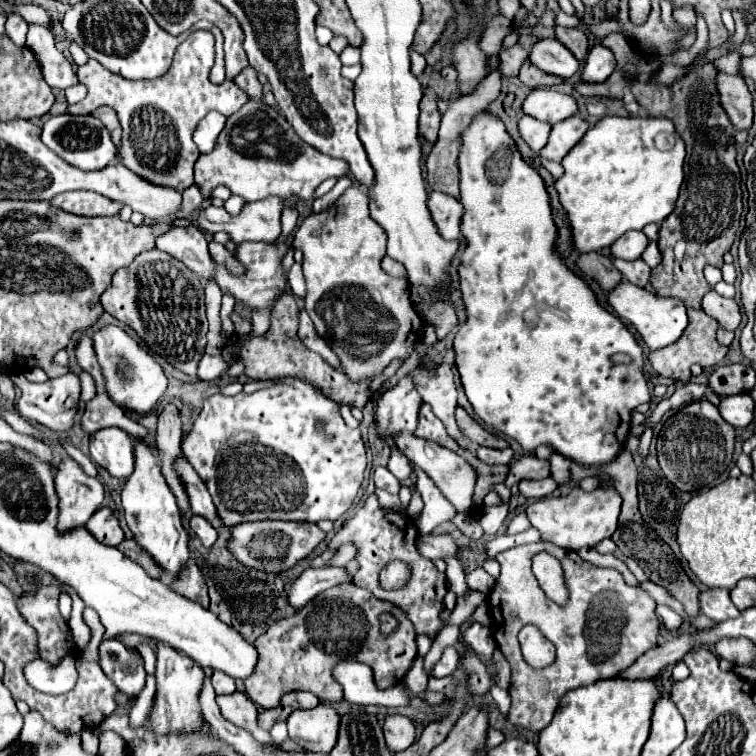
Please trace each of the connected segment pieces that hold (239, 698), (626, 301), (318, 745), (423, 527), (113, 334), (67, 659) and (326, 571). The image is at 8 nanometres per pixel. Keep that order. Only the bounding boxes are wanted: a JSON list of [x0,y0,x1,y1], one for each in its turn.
[[216,692,281,749],[608,280,688,350],[288,704,340,754],[410,462,458,534],[92,326,166,414],[24,652,76,694],[288,566,352,608]]

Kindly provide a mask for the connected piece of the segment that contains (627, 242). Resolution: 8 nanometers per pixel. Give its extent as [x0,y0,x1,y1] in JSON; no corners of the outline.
[610,232,648,260]

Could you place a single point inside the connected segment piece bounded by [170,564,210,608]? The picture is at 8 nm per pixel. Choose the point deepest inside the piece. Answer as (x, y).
(192, 585)

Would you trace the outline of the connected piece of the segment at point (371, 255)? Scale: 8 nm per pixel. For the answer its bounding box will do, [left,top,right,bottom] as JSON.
[292,186,422,382]

